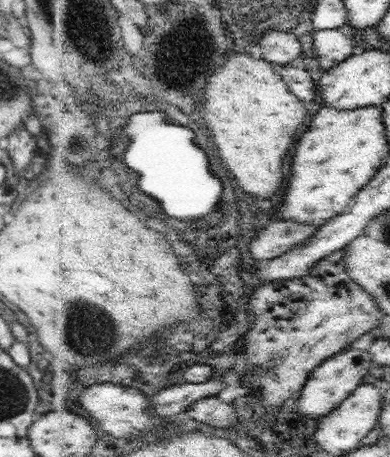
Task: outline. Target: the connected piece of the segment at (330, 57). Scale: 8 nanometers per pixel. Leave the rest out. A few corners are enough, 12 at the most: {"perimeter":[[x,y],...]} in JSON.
{"perimeter":[[349,29],[317,30],[315,51],[329,71],[354,55]]}

